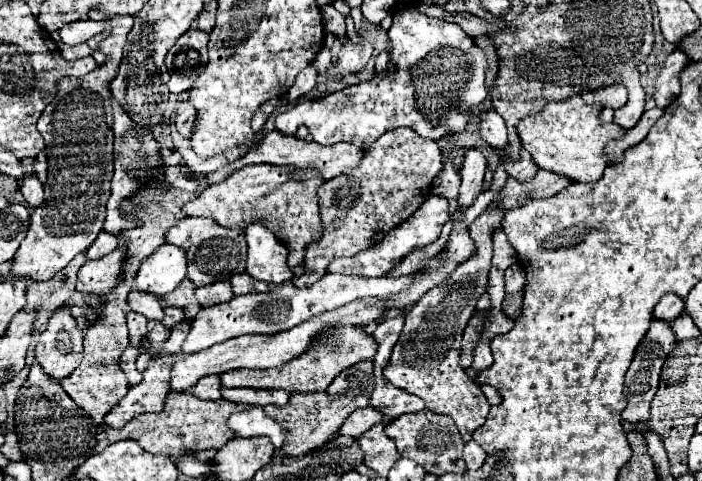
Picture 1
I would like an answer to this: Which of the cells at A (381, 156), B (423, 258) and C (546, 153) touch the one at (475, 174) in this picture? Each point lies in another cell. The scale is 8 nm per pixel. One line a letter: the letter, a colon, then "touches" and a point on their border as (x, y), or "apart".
A: apart
B: touches (458, 205)
C: apart

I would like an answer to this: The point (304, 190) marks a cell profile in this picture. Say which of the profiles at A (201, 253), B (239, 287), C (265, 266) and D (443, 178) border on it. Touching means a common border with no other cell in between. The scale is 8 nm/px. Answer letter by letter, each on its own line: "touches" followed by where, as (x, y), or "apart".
A: touches (215, 220)
B: apart
C: touches (276, 238)
D: apart

